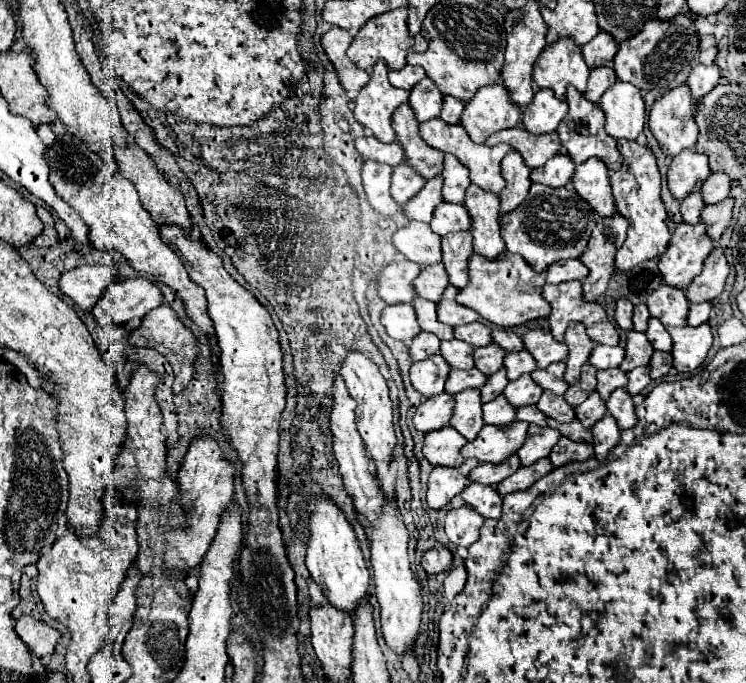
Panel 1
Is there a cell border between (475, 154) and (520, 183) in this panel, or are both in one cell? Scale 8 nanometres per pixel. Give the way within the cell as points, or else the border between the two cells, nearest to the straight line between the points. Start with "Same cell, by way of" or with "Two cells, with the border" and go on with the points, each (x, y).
Two cells, with the border (499, 194), (506, 187), (506, 180), (502, 175), (500, 165), (502, 159), (513, 150)

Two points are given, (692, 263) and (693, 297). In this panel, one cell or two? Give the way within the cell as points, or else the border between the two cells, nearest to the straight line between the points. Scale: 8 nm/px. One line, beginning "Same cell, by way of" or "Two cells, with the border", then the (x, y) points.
Two cells, with the border (685, 290), (690, 286), (690, 283), (693, 283), (694, 279), (702, 272), (704, 261), (710, 256), (710, 253), (713, 253), (715, 244), (717, 244)

